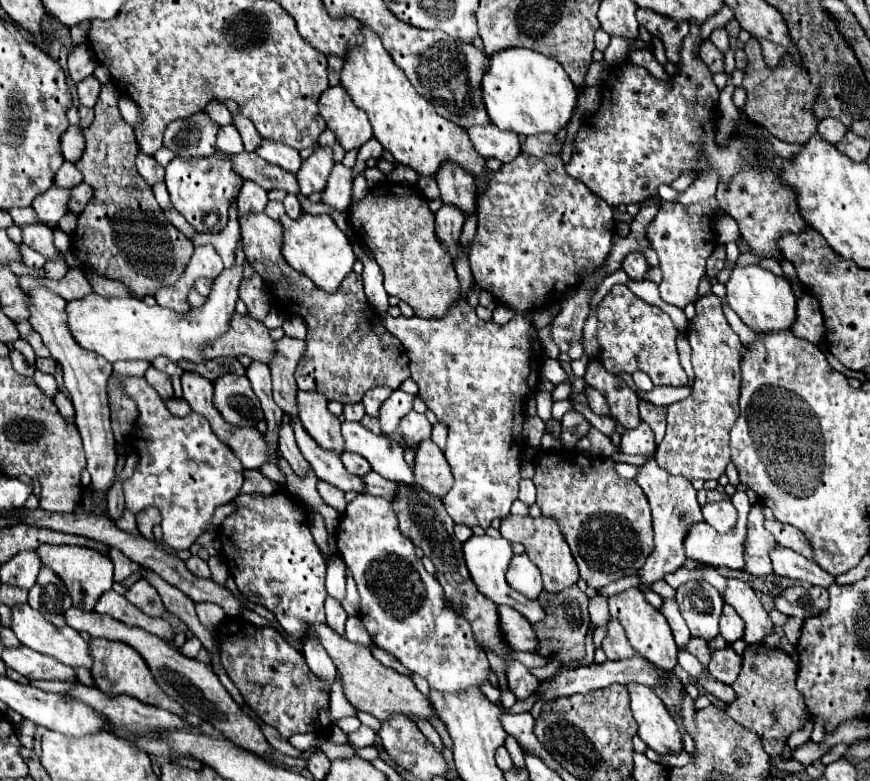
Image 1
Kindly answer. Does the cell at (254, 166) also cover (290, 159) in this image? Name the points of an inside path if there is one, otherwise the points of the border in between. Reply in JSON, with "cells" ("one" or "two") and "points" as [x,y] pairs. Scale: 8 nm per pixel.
{"cells":"two","points":[[255,152],[264,161],[278,165],[278,167],[295,174]]}

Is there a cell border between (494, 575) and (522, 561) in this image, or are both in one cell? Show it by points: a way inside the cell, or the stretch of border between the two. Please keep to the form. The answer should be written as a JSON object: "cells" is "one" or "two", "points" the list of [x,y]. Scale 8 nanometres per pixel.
{"cells":"two","points":[[515,554],[508,565],[508,570],[505,574],[506,581],[512,589],[523,593],[528,599],[537,600]]}

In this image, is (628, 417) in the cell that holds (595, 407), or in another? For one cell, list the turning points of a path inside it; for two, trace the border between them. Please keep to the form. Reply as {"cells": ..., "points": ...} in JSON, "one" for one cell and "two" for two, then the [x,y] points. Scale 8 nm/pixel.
{"cells":"two","points":[[585,382],[589,383],[592,387],[599,389],[606,396],[608,407],[610,408],[610,415]]}

